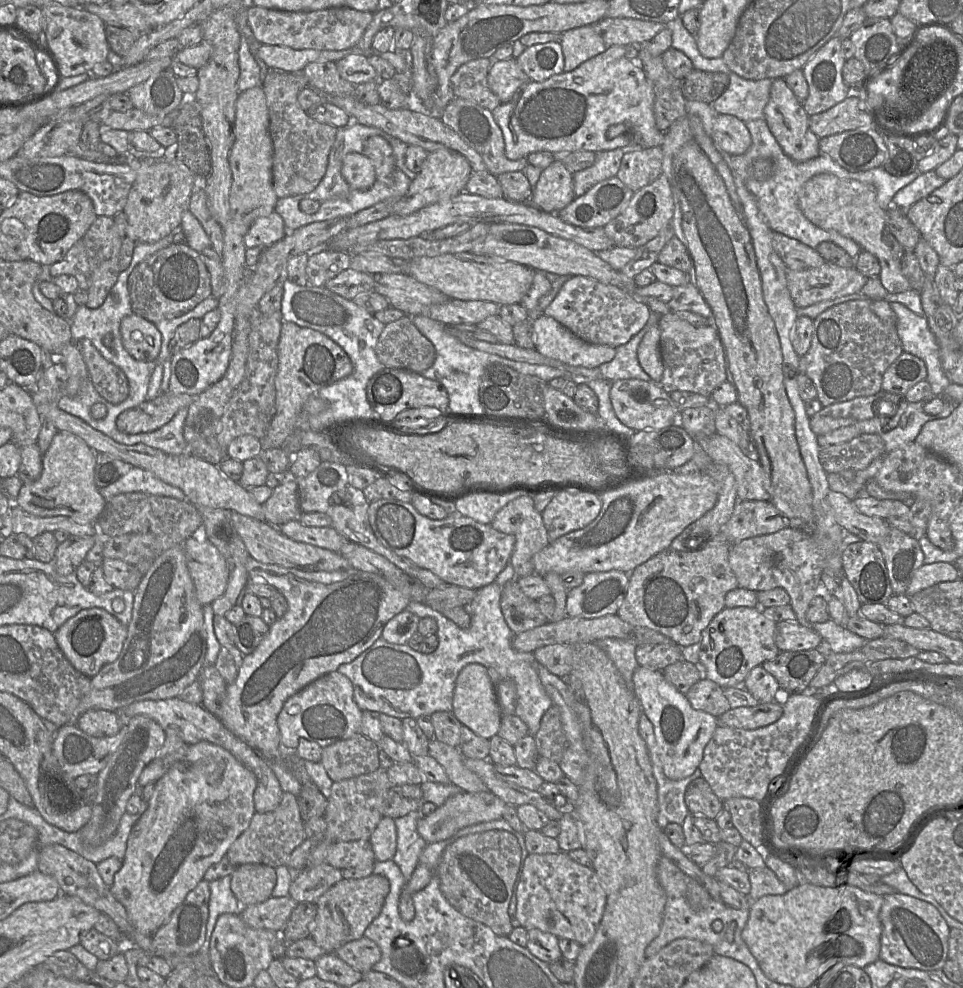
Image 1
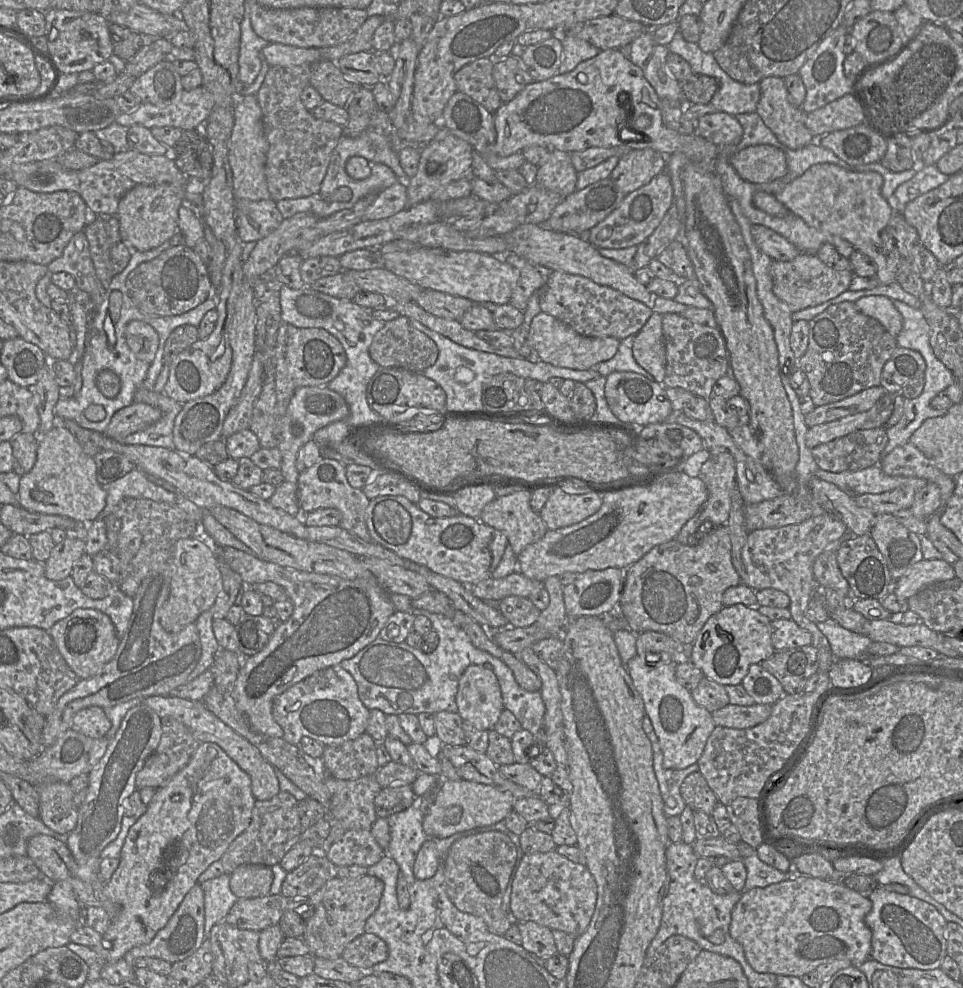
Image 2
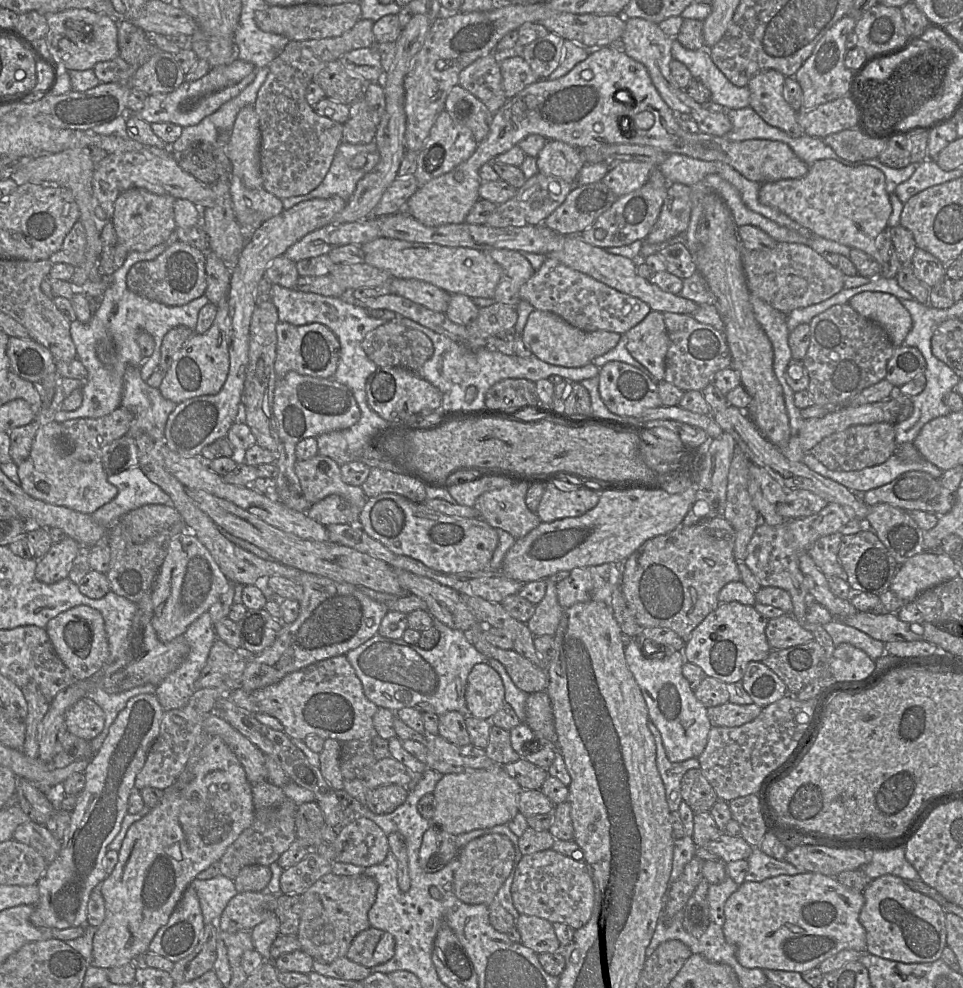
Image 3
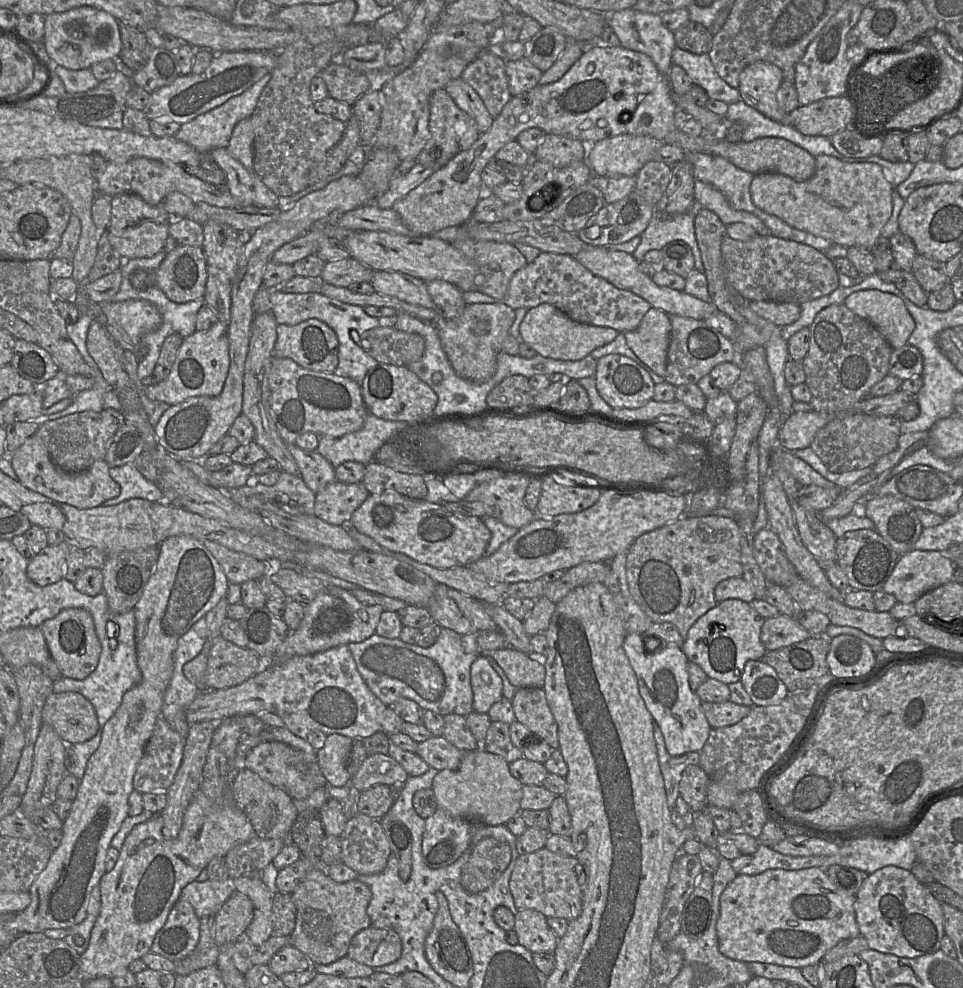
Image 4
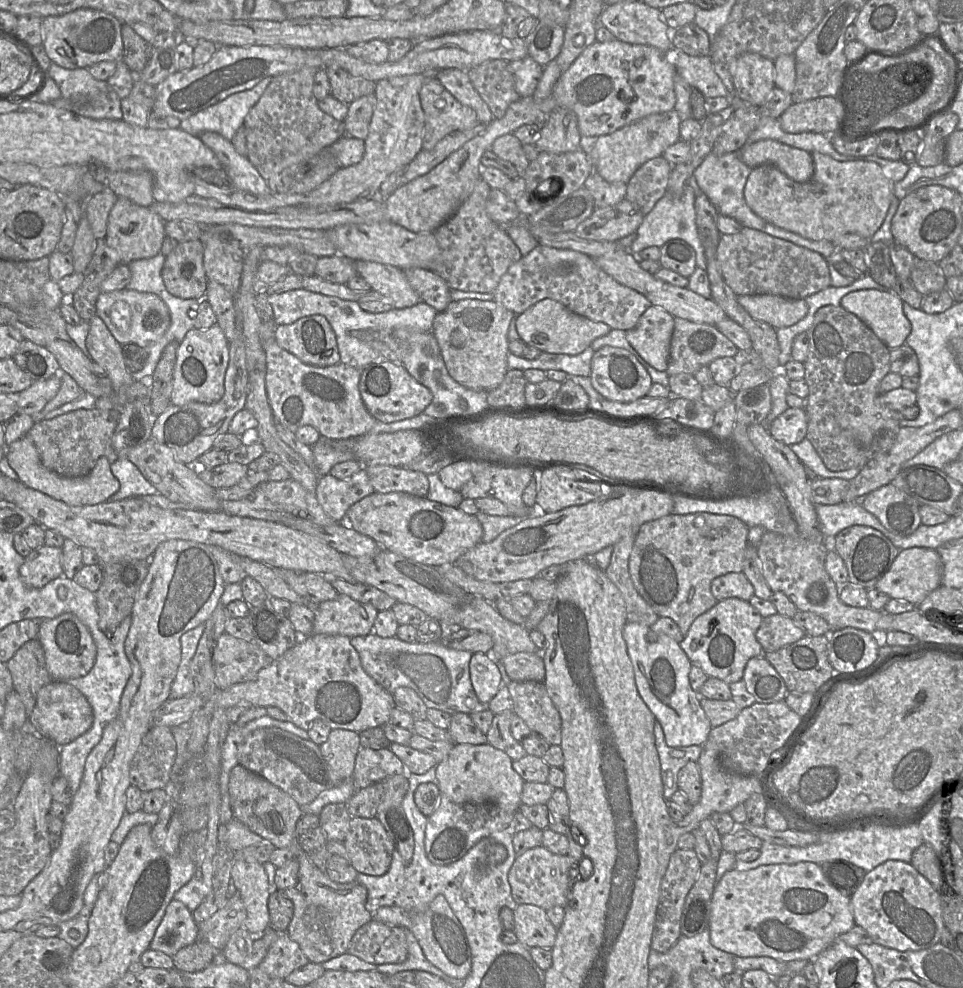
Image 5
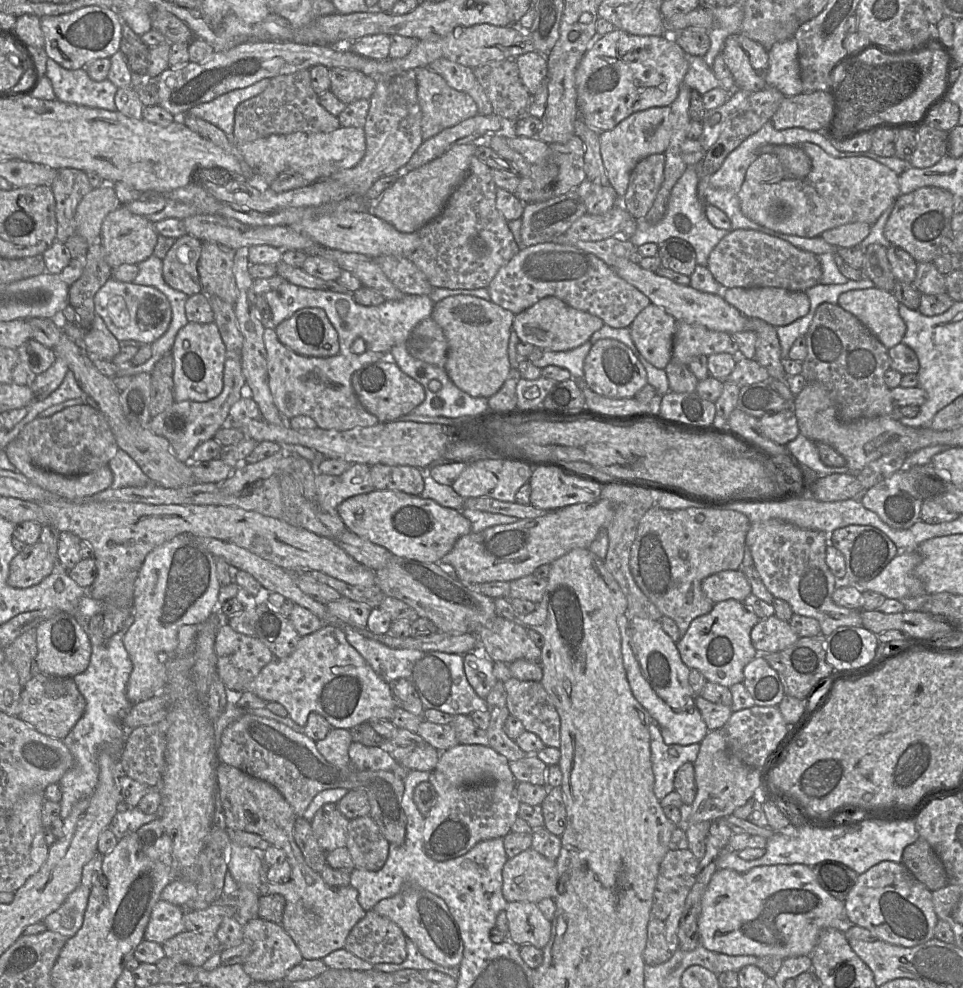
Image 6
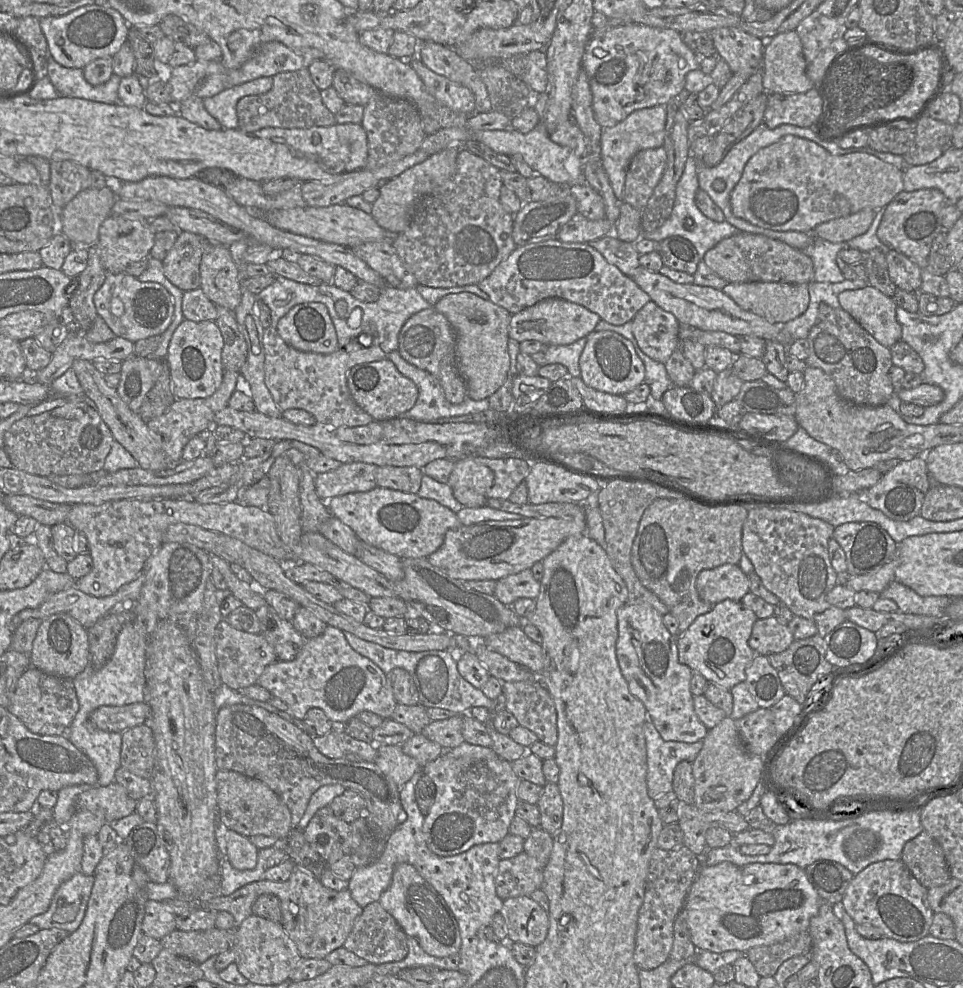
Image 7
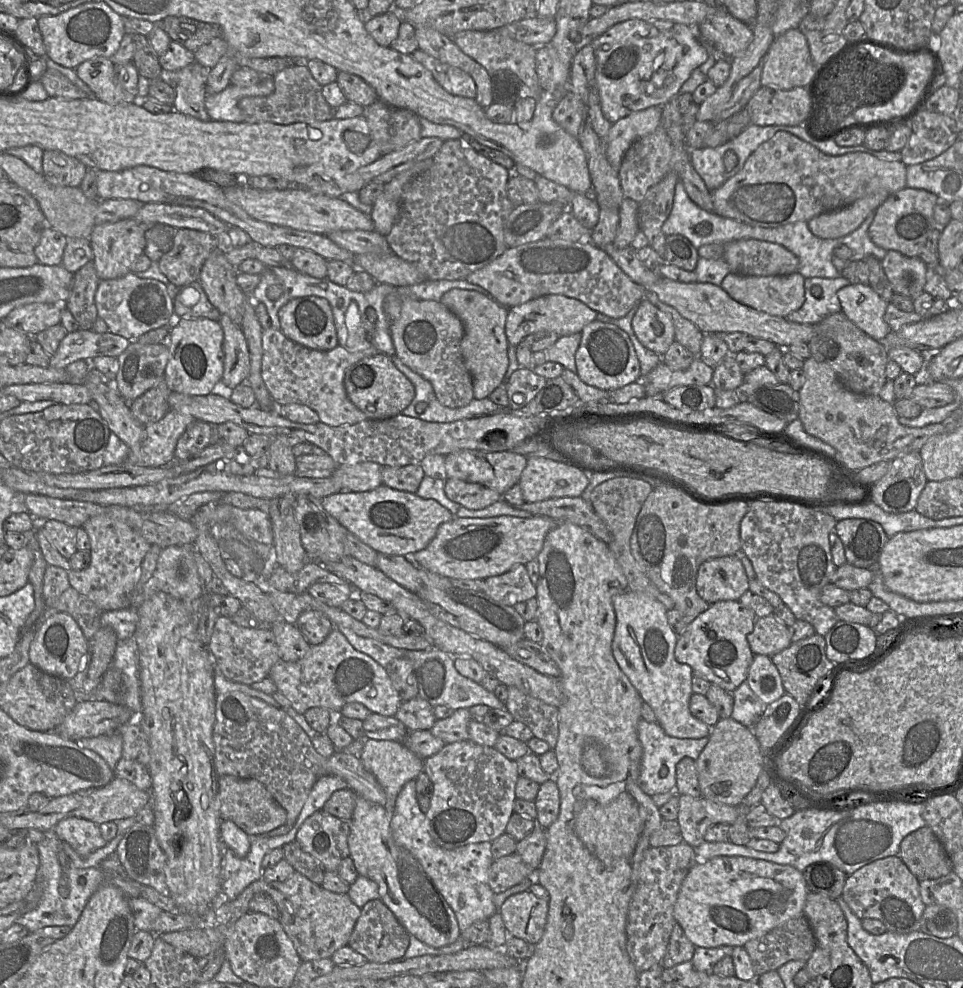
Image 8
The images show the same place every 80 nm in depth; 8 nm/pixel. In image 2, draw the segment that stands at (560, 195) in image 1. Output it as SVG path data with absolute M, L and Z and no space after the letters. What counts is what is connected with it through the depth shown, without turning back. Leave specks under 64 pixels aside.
M550 150L545 161L538 166L536 185L553 191L566 198L576 191L578 172L570 154L560 150Z

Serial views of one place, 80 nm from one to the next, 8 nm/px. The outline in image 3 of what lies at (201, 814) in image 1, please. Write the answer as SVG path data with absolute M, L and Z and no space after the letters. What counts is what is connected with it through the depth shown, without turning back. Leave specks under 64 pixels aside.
M211 737L200 751L193 768L193 779L182 788L172 785L165 789L160 803L129 827L119 850L117 864L99 885L105 903L105 918L93 937L90 964L109 970L147 953L155 934L168 922L191 882L200 872L218 862L227 848L254 822L251 787L236 755L220 737Z

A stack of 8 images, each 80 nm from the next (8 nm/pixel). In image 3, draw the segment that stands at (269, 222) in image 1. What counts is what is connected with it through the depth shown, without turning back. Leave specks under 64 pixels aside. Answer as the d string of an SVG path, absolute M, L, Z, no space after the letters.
M232 172L230 176L230 193L236 220L245 235L250 235L266 220L284 210L280 198L264 188L247 188L241 179Z

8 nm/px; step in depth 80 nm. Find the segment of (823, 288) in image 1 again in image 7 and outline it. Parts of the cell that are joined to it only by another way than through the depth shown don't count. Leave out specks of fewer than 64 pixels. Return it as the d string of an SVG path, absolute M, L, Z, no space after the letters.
M738 232L708 250L703 257L706 265L727 283L783 282L809 283L813 281L812 259L781 241L760 234Z

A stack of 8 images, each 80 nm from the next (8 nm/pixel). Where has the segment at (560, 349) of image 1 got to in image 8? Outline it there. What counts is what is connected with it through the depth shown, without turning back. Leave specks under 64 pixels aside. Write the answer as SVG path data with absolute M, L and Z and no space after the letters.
M558 294L544 295L509 308L505 334L509 344L516 347L527 335L541 331L555 332L559 337L581 333L596 317L596 311L577 299Z

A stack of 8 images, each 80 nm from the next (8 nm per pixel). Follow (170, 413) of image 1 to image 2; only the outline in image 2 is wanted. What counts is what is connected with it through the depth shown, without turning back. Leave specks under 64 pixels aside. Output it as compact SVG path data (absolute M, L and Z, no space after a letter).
M133 403L118 410L111 418L105 434L121 442L126 436L142 431L161 418L161 411L145 403Z

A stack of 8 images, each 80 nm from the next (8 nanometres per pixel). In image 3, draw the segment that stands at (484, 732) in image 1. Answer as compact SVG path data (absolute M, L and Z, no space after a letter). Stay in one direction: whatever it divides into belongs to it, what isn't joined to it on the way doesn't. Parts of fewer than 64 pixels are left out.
M488 664L474 665L465 692L467 714L489 720L505 703L500 675Z

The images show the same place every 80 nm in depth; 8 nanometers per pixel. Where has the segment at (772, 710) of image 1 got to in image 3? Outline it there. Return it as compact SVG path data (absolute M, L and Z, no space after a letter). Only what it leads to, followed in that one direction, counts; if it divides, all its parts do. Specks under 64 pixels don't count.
M728 701L707 708L707 716L713 727L738 727L754 720L762 709L755 703L739 705Z

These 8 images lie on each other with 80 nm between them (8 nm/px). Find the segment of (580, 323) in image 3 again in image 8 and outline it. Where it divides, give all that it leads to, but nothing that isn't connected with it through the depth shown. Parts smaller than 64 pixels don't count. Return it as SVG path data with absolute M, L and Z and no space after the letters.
M542 239L506 251L487 266L469 274L465 281L484 288L500 305L511 308L544 295L564 295L612 318L621 318L645 298L645 288L630 279L602 249L588 240L578 242Z

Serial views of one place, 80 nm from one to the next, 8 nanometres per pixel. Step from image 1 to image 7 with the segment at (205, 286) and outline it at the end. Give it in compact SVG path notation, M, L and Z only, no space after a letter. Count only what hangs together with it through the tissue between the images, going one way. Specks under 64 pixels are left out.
M179 231L177 239L162 261L164 276L177 288L182 291L190 291L200 288L200 262L204 252L212 245L205 237Z

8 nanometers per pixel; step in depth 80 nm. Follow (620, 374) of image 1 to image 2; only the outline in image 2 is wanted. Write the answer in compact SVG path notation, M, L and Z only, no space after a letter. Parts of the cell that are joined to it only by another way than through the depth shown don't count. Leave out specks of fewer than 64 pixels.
M635 335L620 340L616 354L607 361L595 364L592 368L602 376L608 376L615 371L635 372L651 381L655 381L652 374L641 367L634 359L632 346Z

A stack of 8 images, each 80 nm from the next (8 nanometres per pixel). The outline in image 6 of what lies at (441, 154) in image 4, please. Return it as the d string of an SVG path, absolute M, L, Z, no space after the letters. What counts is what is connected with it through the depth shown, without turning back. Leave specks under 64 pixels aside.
M429 68L413 70L417 82L418 103L422 111L422 138L427 140L446 128L471 118L478 114L475 101L466 93L450 87L447 82Z

